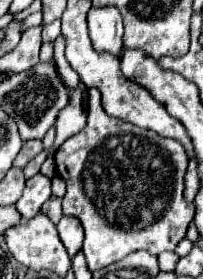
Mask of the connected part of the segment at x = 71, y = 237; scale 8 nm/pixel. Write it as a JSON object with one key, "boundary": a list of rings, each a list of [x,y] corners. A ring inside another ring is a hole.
{"boundary":[[[63,216],[57,224],[57,230],[59,230],[59,236],[61,236],[61,242],[65,244],[69,256],[73,256],[75,252],[81,250],[81,244],[83,244],[83,228],[79,224],[79,220],[75,216]]]}

